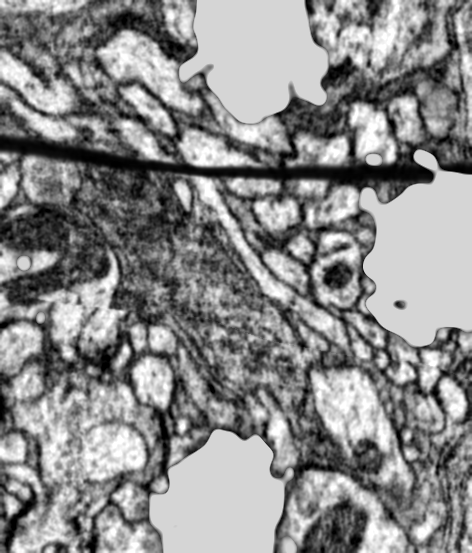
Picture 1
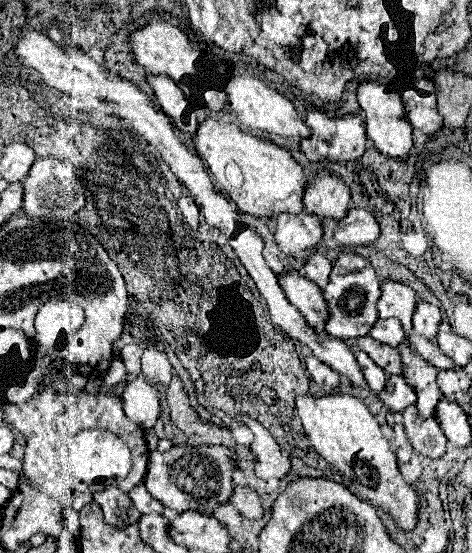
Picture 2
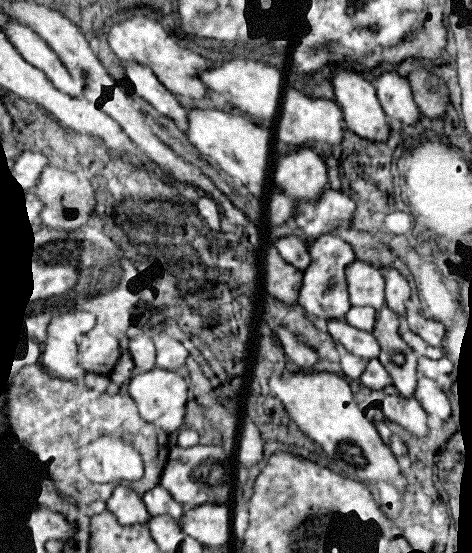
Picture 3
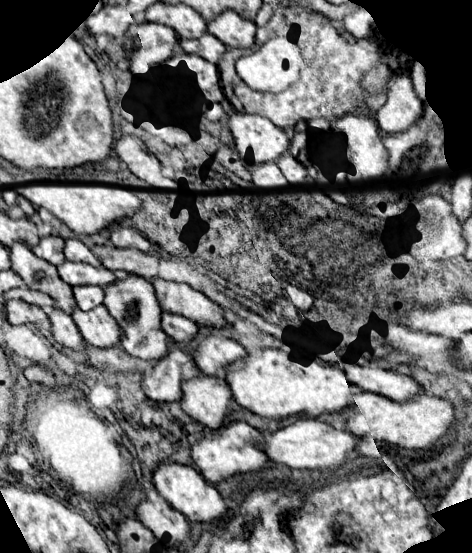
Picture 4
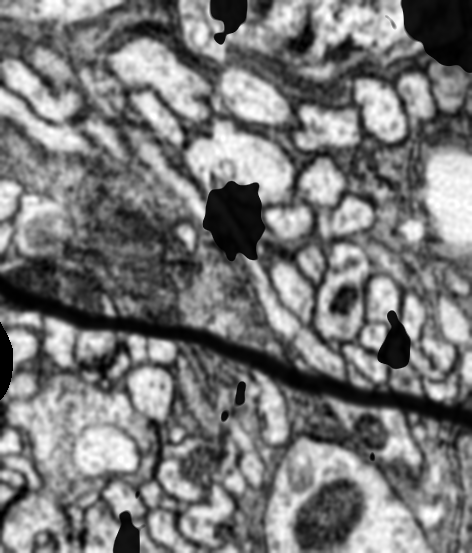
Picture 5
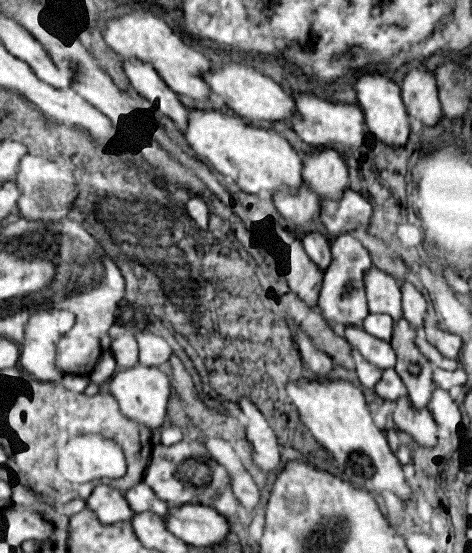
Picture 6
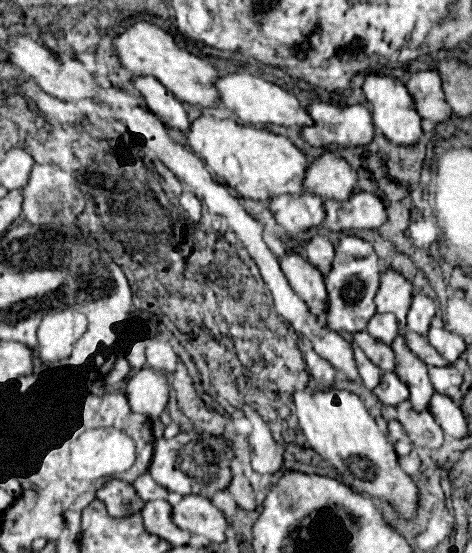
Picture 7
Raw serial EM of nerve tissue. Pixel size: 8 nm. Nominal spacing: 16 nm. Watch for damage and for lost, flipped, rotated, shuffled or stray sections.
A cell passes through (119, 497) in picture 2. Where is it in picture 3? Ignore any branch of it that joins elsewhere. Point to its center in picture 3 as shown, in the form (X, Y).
(128, 509)

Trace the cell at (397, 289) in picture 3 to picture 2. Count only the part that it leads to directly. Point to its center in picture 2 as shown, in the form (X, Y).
(426, 321)

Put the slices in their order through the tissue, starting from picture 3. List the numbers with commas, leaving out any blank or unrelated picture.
3, 6, 4, 5, 1, 7, 2

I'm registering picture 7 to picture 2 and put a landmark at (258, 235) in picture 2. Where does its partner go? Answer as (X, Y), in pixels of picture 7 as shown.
(259, 220)

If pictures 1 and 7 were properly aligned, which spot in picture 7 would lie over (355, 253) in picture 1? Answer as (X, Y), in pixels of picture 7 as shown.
(373, 265)

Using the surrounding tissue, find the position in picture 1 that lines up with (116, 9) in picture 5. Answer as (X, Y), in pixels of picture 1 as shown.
(100, 0)

